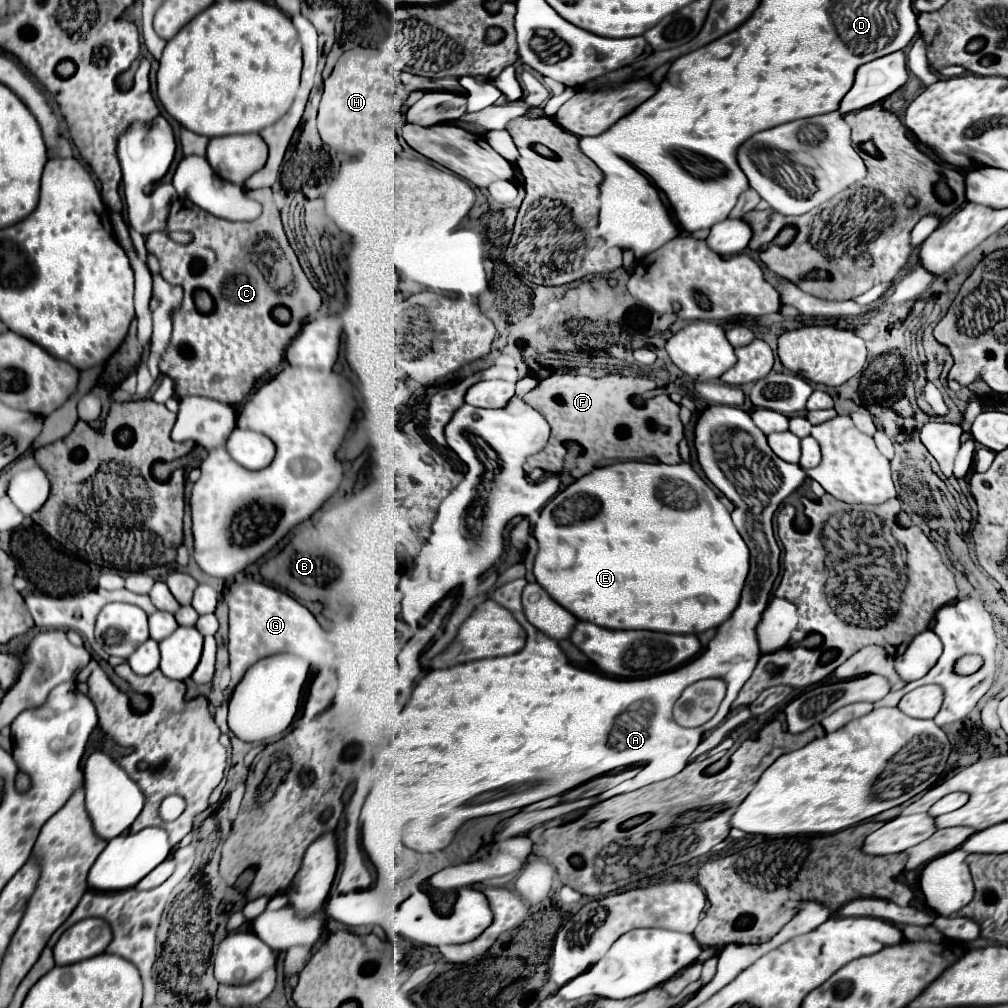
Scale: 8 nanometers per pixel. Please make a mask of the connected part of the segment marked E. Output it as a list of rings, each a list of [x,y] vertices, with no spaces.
[[[622,461],[608,467],[598,467],[592,473],[576,479],[564,491],[554,495],[540,513],[538,523],[534,525],[534,537],[538,541],[538,555],[534,559],[534,579],[540,583],[554,601],[564,609],[576,615],[580,621],[590,621],[604,625],[606,629],[648,630],[662,633],[702,633],[722,625],[740,603],[740,593],[748,575],[748,547],[736,531],[728,509],[718,501],[716,493],[698,477],[698,473],[688,463],[680,465],[660,465],[660,463],[642,463],[642,461]]]

